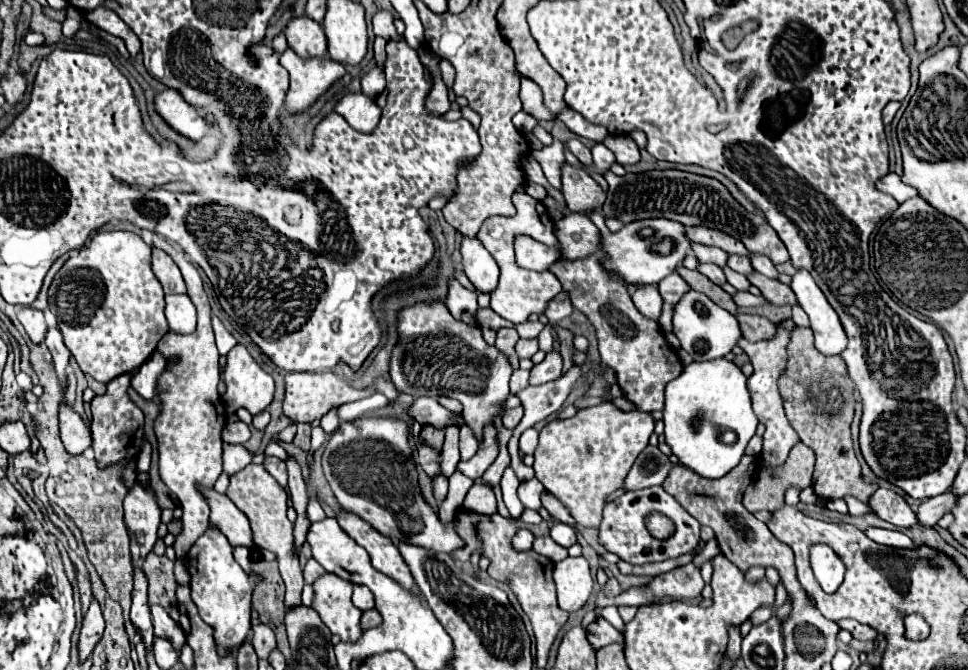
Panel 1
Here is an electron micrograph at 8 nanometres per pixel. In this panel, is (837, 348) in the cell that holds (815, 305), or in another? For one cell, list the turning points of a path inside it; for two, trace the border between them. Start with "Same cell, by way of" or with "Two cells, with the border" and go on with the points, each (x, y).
Same cell, by way of (826, 327)

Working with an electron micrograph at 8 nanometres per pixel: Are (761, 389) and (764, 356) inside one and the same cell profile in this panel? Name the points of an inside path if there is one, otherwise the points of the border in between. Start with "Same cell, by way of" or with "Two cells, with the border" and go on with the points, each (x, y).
Same cell, by way of (766, 373)

